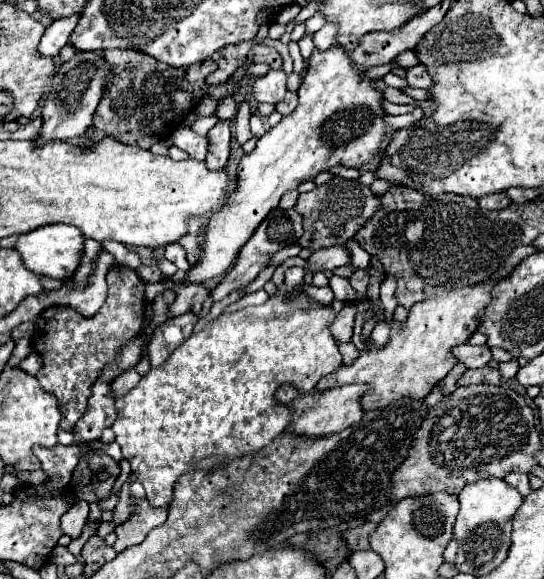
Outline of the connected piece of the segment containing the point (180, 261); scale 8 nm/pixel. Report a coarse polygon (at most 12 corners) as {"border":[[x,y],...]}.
{"border":[[175,242],[163,254],[179,270],[187,270],[185,250]]}

